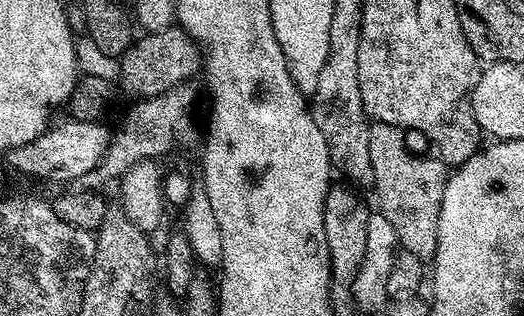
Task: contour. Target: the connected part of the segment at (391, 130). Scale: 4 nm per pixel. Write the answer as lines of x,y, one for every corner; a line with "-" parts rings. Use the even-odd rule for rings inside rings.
373,121
370,131
370,157
373,181
371,189
377,192
376,208
395,227
398,246
404,252
422,259
432,258
437,246
439,207
447,180
447,166
436,156
416,157
405,146
402,130
395,125

